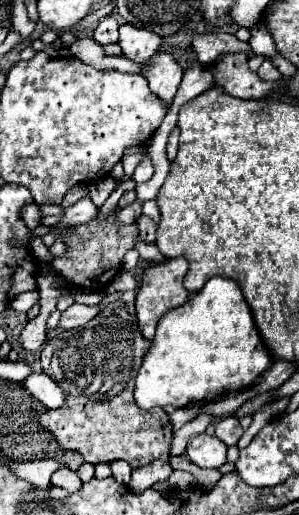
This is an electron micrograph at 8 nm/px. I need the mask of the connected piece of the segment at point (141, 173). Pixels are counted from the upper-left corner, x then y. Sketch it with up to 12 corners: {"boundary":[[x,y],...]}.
{"boundary":[[149,154],[137,164],[133,180],[137,184],[151,180],[153,162]]}

